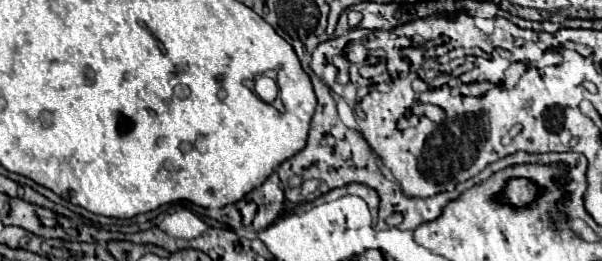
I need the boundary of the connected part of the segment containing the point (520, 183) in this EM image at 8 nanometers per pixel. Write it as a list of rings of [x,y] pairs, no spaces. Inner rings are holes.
[[[515,177],[515,179],[507,179],[503,185],[503,191],[497,195],[505,205],[513,205],[513,207],[525,207],[529,203],[533,203],[537,197],[541,195],[541,189],[525,179],[525,177]]]

